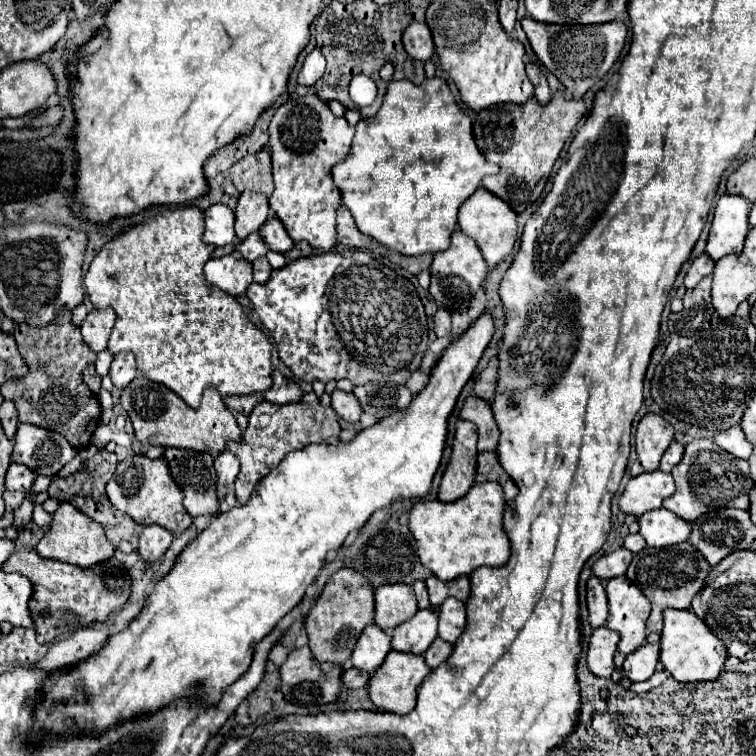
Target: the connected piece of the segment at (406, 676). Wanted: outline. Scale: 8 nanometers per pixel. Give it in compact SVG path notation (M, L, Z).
M392 650L384 664L374 672L370 684L368 684L368 694L370 700L386 712L392 714L408 714L414 706L416 706L416 688L424 682L424 676L428 676L432 672L432 668L426 664L424 656L416 656L416 654L404 654L398 650Z

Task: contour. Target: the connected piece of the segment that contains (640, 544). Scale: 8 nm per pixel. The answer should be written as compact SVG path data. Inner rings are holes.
M630 534L630 536L626 536L626 540L624 540L624 548L628 548L630 552L640 552L642 548L646 546L646 540L640 536L640 534Z

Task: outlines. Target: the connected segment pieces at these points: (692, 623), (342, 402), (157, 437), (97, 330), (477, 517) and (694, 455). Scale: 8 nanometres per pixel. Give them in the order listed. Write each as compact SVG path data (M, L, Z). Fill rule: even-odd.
M668 610L664 612L664 630L660 634L660 662L678 682L702 682L716 680L724 670L728 658L726 644L712 634L708 624L692 610Z
M338 388L332 392L332 408L336 410L336 414L338 414L342 420L352 422L352 424L358 422L360 412L362 412L356 396L354 396L354 394L348 394L348 392L342 392L342 390L338 390Z
M136 376L136 380L132 380L122 390L120 404L134 424L136 440L140 440L142 444L176 446L196 452L212 452L212 456L216 456L226 450L228 440L240 440L242 436L234 414L226 408L224 398L216 388L206 388L202 394L200 408L194 410L170 388L156 384L144 376Z
M94 308L86 314L80 330L82 330L82 336L84 336L84 342L94 348L96 352L104 350L106 344L108 344L108 336L110 336L110 330L116 322L116 312L114 308Z
M496 482L474 484L466 496L462 496L460 500L450 502L450 504L440 502L440 500L414 504L414 508L410 510L410 530L418 544L420 562L428 570L432 570L434 576L438 576L444 582L454 580L458 576L468 576L472 570L476 570L480 566L504 566L510 558L510 538L506 536L504 526L502 526L504 508L506 508L504 492L502 492L500 484L496 484Z
M692 440L690 444L686 444L682 462L676 464L676 468L672 468L672 476L676 480L676 492L668 500L664 500L664 508L688 522L696 522L702 514L716 510L716 508L748 510L750 508L750 490L754 486L754 480L748 476L748 472L750 472L748 466L750 466L748 460L728 456L728 452L720 450L712 440ZM704 450L708 450L708 454L704 454L704 456L708 456L706 466L700 464L700 460L702 460L700 456Z

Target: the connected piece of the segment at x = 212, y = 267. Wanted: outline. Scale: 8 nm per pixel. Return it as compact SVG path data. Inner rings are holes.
M232 252L228 256L208 260L204 276L212 286L232 296L240 296L252 284L252 264L244 260L240 252Z

